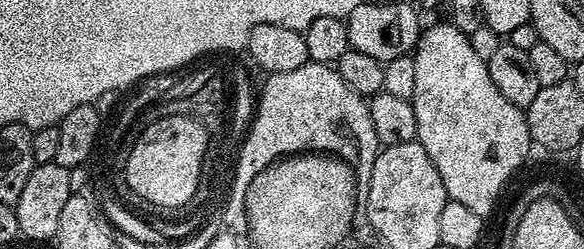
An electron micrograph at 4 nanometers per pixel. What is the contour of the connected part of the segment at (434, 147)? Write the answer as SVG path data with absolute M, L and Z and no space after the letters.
M448 22L434 24L427 32L425 29L412 55L416 62L416 90L412 103L416 110L417 141L428 150L428 158L432 158L432 166L436 166L444 182L447 197L468 206L468 210L483 218L489 217L502 187L513 178L514 171L525 162L532 149L525 111L512 106L512 102L492 86L486 61L472 50L469 35Z

